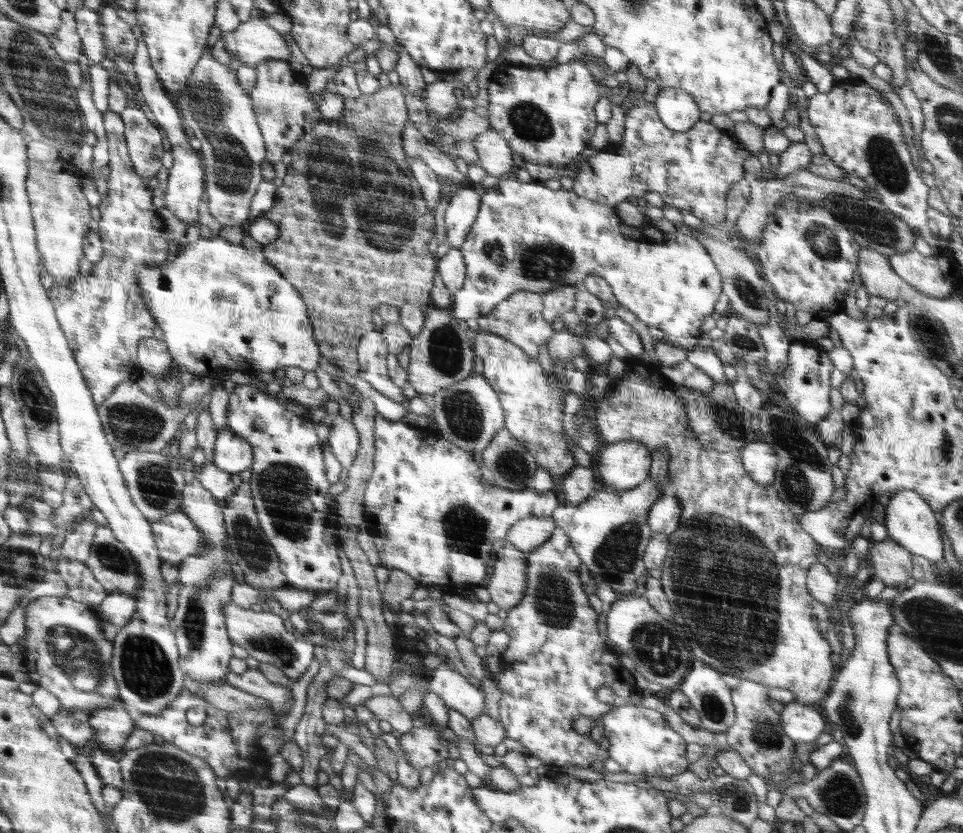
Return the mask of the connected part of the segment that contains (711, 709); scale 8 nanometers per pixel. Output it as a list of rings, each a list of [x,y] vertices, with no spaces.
[[[700,659],[694,660],[688,674],[678,685],[678,689],[690,700],[690,705],[700,717],[700,728],[714,734],[725,734],[734,725],[735,708],[732,702],[732,689],[720,677],[721,674]]]

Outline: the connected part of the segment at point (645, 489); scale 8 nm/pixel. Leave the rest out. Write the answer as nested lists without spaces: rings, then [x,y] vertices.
[[[649,476],[644,482],[626,491],[602,489],[592,494],[580,505],[559,506],[552,516],[558,529],[568,536],[570,544],[588,567],[591,578],[611,586],[617,600],[629,597],[642,574],[646,572],[642,564],[647,544],[653,535],[647,523],[652,504],[662,496],[661,488]]]

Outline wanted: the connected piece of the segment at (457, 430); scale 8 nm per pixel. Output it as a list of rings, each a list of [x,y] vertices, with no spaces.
[[[477,369],[468,378],[435,392],[430,403],[433,420],[438,424],[441,436],[458,448],[472,453],[476,462],[482,462],[480,454],[502,430],[505,413],[498,394],[482,372]]]

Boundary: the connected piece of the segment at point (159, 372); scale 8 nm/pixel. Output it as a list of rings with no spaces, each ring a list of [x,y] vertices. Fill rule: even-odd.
[[[154,337],[139,343],[140,367],[149,372],[154,379],[164,379],[170,373],[170,353],[163,340]]]

